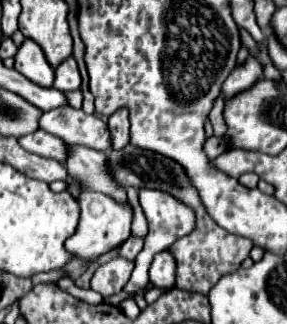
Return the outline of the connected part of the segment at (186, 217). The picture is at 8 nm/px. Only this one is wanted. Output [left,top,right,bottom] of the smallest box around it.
[124,189,196,293]

